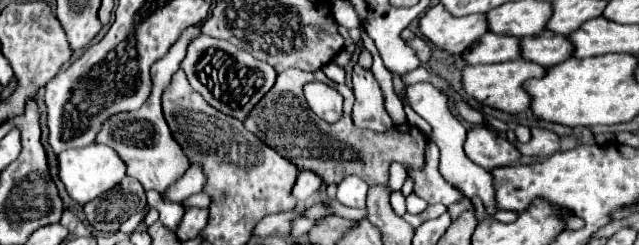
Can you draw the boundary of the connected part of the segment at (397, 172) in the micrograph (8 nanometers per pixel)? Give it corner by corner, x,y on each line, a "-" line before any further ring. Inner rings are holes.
392,163
390,165
390,189
392,191
398,191
404,185
406,177
408,177
406,175
406,169
400,163

